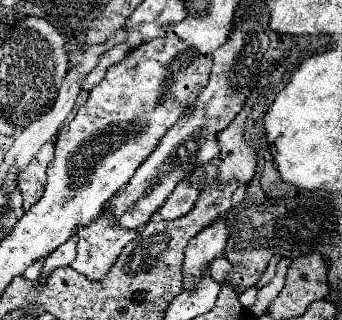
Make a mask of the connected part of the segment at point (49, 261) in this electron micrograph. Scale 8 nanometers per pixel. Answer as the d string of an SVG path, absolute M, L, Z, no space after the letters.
M73 235L44 261L44 266L38 278L38 284L45 284L45 278L58 267L69 266L76 256L77 237Z

